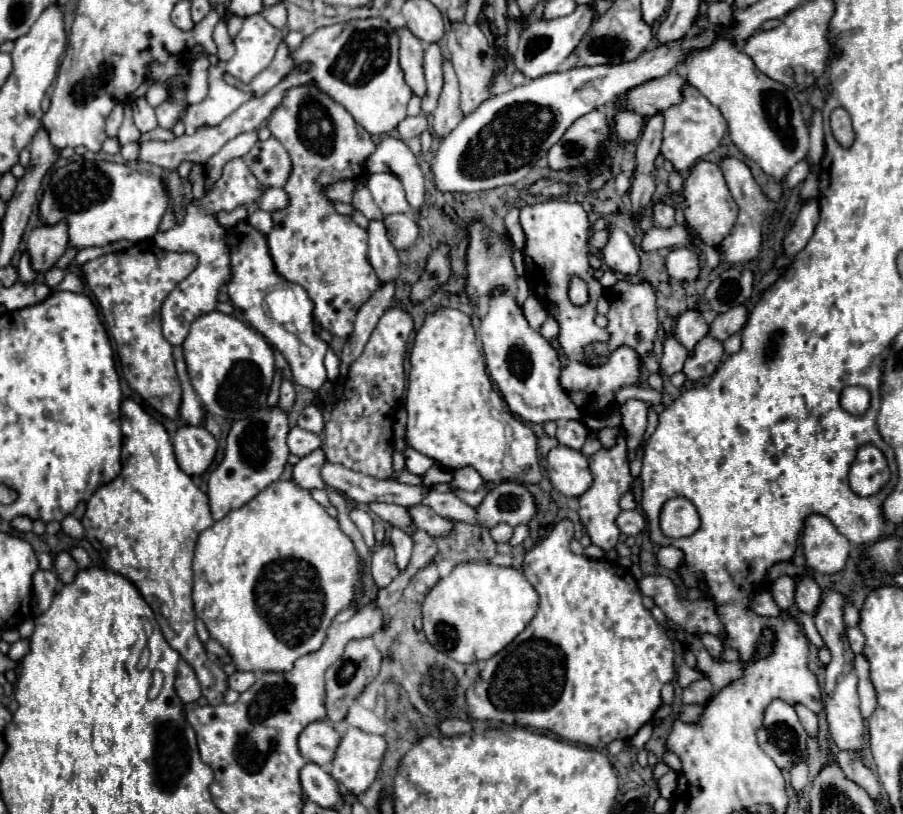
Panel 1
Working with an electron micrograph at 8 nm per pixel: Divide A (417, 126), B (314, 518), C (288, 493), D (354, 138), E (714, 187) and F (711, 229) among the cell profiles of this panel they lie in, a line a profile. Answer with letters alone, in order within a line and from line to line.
A
B C
D
E F

